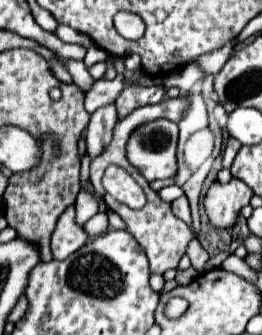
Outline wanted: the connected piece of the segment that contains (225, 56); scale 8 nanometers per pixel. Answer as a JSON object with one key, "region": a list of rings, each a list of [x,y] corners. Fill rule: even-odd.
{"region":[[[231,40],[231,42],[225,44],[223,48],[219,48],[219,50],[211,52],[211,54],[205,54],[205,56],[197,58],[197,64],[199,64],[207,74],[217,74],[217,72],[223,68],[223,64],[229,60],[229,56],[231,56],[231,52],[233,52],[233,46],[235,46],[235,42]]]}

